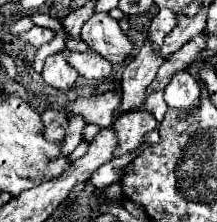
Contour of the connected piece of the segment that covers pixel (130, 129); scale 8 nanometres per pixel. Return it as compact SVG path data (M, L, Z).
M144 109L136 113L122 113L116 117L112 129L116 131L118 137L118 147L112 157L120 157L124 153L130 153L138 149L144 143L144 135L156 127L156 119L146 113Z

